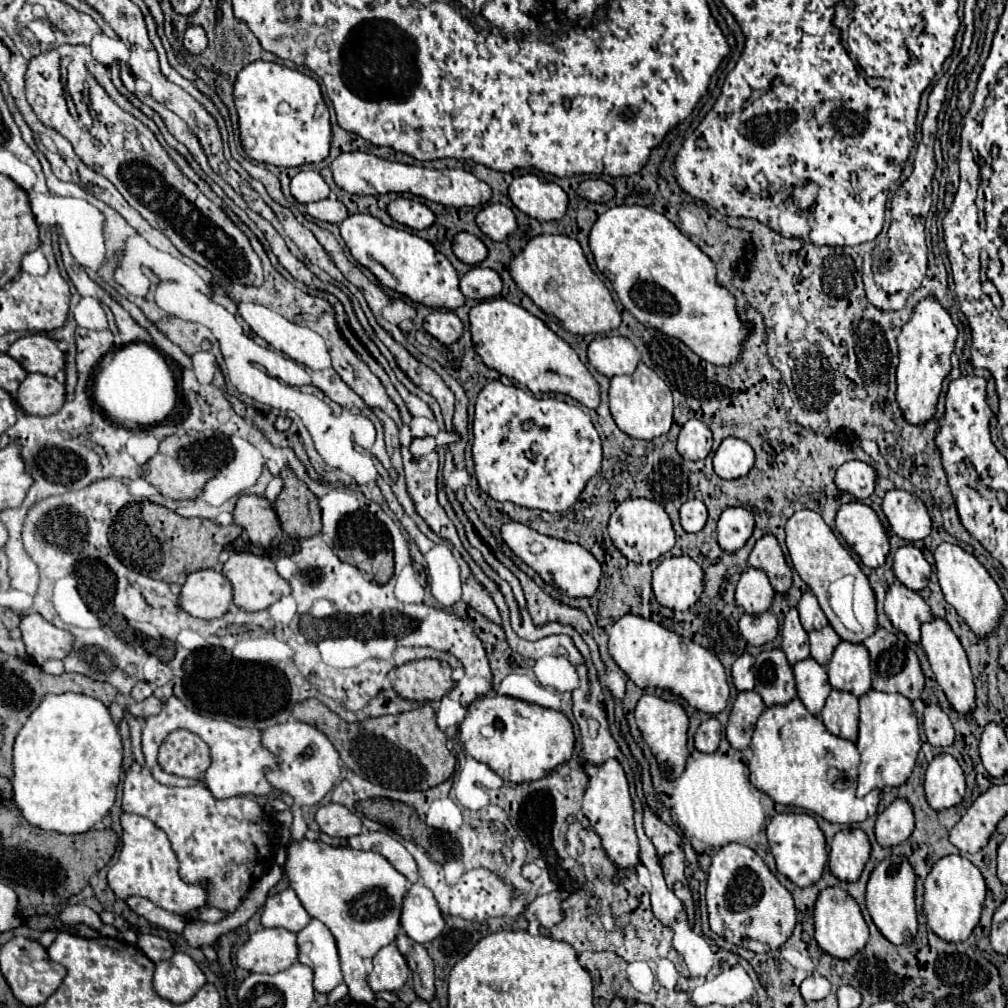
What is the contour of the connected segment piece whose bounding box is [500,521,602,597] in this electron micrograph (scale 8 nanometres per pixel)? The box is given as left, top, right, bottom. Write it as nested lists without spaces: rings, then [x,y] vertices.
[[[514,521],[502,525],[500,535],[518,559],[522,559],[546,583],[552,583],[556,589],[564,591],[568,597],[592,597],[596,593],[598,579],[602,575],[602,567],[594,559],[594,555],[590,551],[586,551],[582,545],[560,541],[560,539],[554,539],[548,535],[540,535],[534,529],[526,527],[522,523],[514,523]]]

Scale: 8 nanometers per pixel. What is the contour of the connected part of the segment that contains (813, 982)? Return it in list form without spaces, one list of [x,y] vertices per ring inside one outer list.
[[[810,975],[800,985],[800,995],[806,1001],[820,1001],[828,997],[828,993],[830,993],[830,983],[822,975]]]

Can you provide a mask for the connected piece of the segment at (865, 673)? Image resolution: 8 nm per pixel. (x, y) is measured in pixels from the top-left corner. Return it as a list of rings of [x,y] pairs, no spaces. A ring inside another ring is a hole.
[[[840,643],[832,655],[832,661],[826,665],[830,685],[836,691],[848,691],[856,697],[862,697],[864,693],[870,691],[870,655],[864,645],[854,645],[854,643]]]

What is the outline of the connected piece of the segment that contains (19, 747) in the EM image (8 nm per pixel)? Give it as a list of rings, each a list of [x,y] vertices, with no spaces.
[[[76,693],[46,695],[14,741],[14,805],[30,825],[42,831],[58,831],[66,835],[86,833],[98,821],[102,821],[102,817],[106,817],[114,805],[116,785],[122,771],[122,751],[118,727],[104,703]]]

